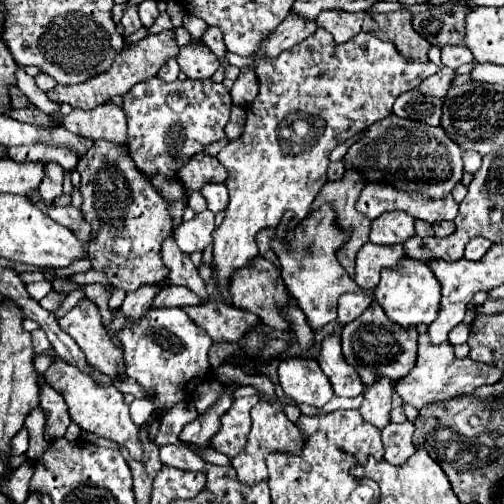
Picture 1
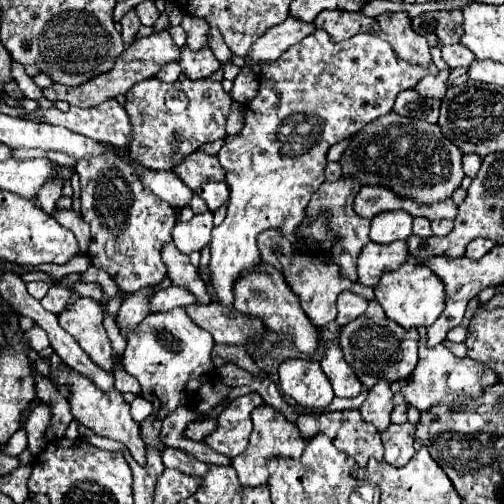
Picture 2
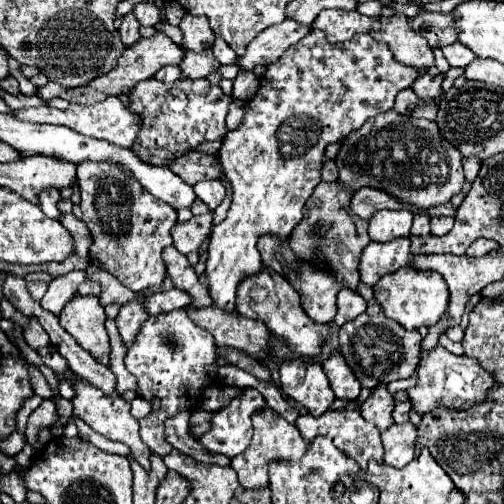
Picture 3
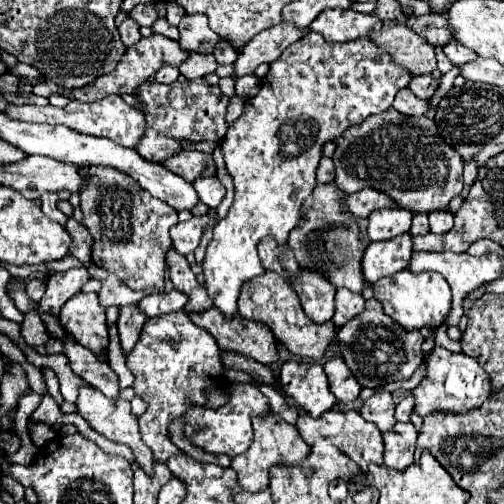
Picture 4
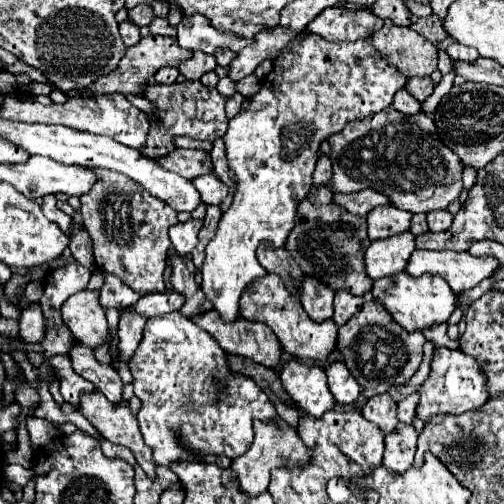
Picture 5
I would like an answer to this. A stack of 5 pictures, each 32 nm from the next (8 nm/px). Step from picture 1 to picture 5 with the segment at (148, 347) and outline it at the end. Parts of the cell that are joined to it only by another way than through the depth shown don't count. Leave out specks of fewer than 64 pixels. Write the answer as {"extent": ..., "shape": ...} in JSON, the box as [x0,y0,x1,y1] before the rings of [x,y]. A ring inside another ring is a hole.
{"extent":[128,312,278,468],"shape":[[[180,312],[156,316],[146,322],[142,342],[136,350],[136,356],[132,356],[128,362],[128,368],[134,376],[134,394],[142,400],[142,408],[136,418],[140,422],[144,442],[154,450],[156,464],[170,468],[180,460],[198,462],[208,454],[234,460],[248,452],[254,438],[254,420],[272,422],[278,418],[276,406],[268,394],[262,392],[262,388],[252,378],[236,374],[230,368],[226,352],[220,348],[220,344],[216,344],[208,332],[196,328],[196,324],[192,324],[192,320],[184,318]]]}

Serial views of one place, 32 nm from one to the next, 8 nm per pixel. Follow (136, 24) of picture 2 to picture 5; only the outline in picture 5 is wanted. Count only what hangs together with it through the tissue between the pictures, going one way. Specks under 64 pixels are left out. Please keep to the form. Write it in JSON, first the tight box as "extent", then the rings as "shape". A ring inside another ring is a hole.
{"extent":[120,20,140,46],"shape":[[[124,20],[124,22],[120,24],[120,34],[122,34],[122,40],[124,40],[126,46],[134,46],[134,44],[140,40],[140,30],[138,30],[138,26],[136,26],[136,24],[132,26],[128,20]]]}

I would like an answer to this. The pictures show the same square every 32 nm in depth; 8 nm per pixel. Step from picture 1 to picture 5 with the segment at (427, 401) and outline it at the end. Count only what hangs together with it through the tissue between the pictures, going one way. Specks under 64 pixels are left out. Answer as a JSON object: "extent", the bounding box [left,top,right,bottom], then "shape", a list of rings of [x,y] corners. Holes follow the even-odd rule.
{"extent":[416,348,488,422],"shape":[[[436,348],[434,350],[434,360],[432,360],[432,370],[428,380],[420,388],[420,404],[416,408],[418,418],[422,422],[428,422],[434,416],[458,416],[470,410],[478,410],[486,404],[488,392],[486,392],[486,376],[478,362],[462,354],[460,350],[450,350],[450,348]]]}

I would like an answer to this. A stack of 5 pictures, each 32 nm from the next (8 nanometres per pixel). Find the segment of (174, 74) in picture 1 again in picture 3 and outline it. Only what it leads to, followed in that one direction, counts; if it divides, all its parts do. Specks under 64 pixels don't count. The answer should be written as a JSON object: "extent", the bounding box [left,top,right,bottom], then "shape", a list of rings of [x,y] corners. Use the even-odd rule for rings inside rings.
{"extent":[154,66,180,84],"shape":[[[164,66],[164,68],[160,68],[156,72],[154,78],[164,82],[164,84],[172,84],[172,82],[176,82],[180,78],[180,68],[178,66]]]}

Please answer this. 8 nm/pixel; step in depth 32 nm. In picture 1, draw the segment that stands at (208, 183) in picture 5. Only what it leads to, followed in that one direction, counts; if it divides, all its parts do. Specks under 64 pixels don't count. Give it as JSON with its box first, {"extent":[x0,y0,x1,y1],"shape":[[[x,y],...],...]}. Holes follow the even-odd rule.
{"extent":[200,184,228,214],"shape":[[[204,184],[204,188],[200,188],[200,194],[206,198],[208,210],[214,214],[224,210],[228,204],[228,188],[224,184]]]}

